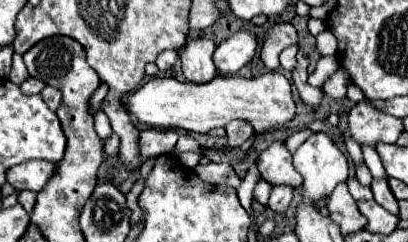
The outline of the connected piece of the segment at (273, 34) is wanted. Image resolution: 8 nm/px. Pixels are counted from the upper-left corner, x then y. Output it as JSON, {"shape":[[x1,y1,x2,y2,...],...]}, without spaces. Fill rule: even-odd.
{"shape":[[276,23,268,29,266,37,264,37,264,45,260,51,260,57,264,61,264,65,268,69,278,69,280,61,278,55,282,53,282,49,286,49,288,45,298,43,298,35,296,29,290,23]]}

